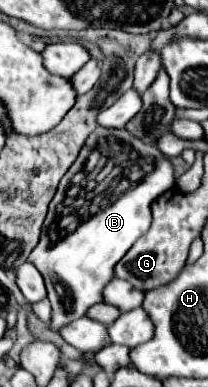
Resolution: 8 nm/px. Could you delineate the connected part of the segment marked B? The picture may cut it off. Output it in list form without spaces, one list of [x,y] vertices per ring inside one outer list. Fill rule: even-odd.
[[[98,126],[82,146],[76,162],[68,168],[60,186],[48,206],[48,216],[42,226],[42,236],[30,252],[32,262],[46,284],[48,300],[52,304],[50,328],[58,332],[60,326],[82,318],[92,304],[102,302],[102,288],[114,278],[112,266],[130,250],[130,246],[148,232],[152,224],[152,202],[174,186],[174,166],[156,146],[142,142],[128,134],[128,130],[110,130]]]

